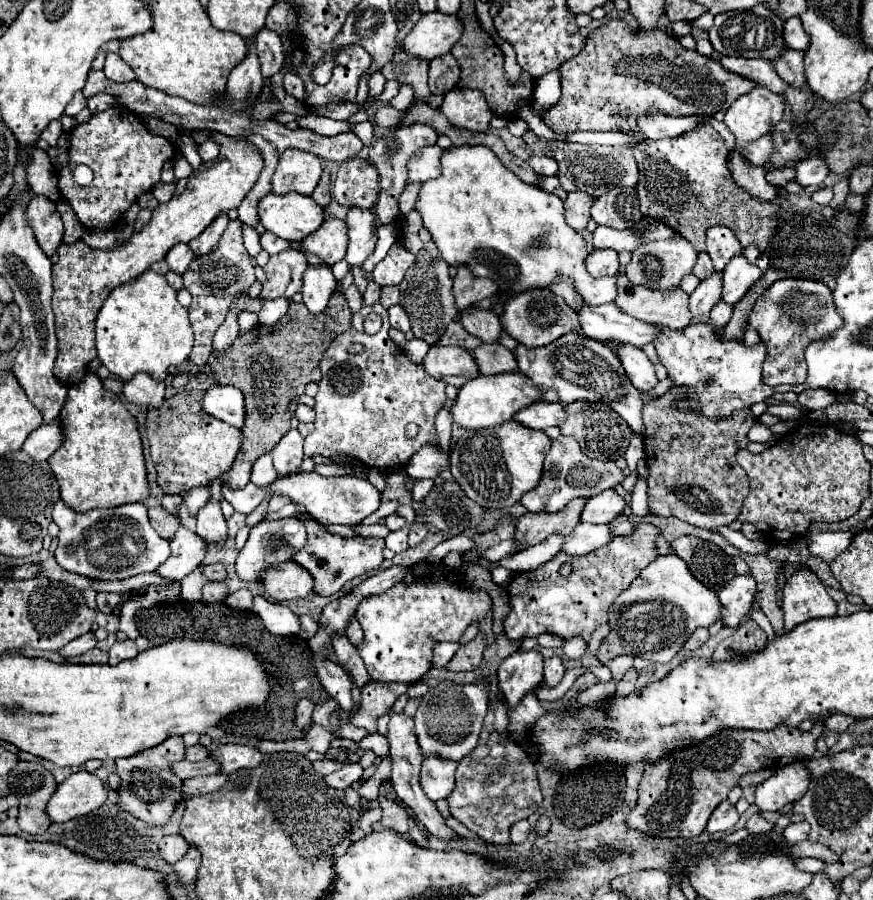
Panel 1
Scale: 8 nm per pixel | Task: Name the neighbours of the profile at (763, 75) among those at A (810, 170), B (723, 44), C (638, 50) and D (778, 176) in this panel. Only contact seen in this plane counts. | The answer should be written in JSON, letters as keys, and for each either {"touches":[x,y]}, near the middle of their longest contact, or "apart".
{"A":"apart","B":{"touches":[744,57]},"C":{"touches":[736,73]},"D":"apart"}

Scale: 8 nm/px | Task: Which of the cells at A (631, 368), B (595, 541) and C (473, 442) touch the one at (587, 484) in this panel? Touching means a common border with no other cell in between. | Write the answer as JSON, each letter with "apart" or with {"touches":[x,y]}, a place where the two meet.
{"A":"apart","B":"apart","C":{"touches":[542,474]}}

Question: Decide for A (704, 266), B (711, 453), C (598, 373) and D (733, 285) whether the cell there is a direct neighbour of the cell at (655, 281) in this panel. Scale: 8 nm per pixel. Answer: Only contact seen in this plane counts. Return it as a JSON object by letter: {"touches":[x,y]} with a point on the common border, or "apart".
{"A":{"touches":[694,262]},"B":"apart","C":"apart","D":"apart"}

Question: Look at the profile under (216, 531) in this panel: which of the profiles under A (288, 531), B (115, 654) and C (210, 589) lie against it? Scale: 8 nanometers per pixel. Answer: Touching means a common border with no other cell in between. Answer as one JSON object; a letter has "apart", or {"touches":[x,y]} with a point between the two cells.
{"A":"apart","B":"apart","C":"apart"}

